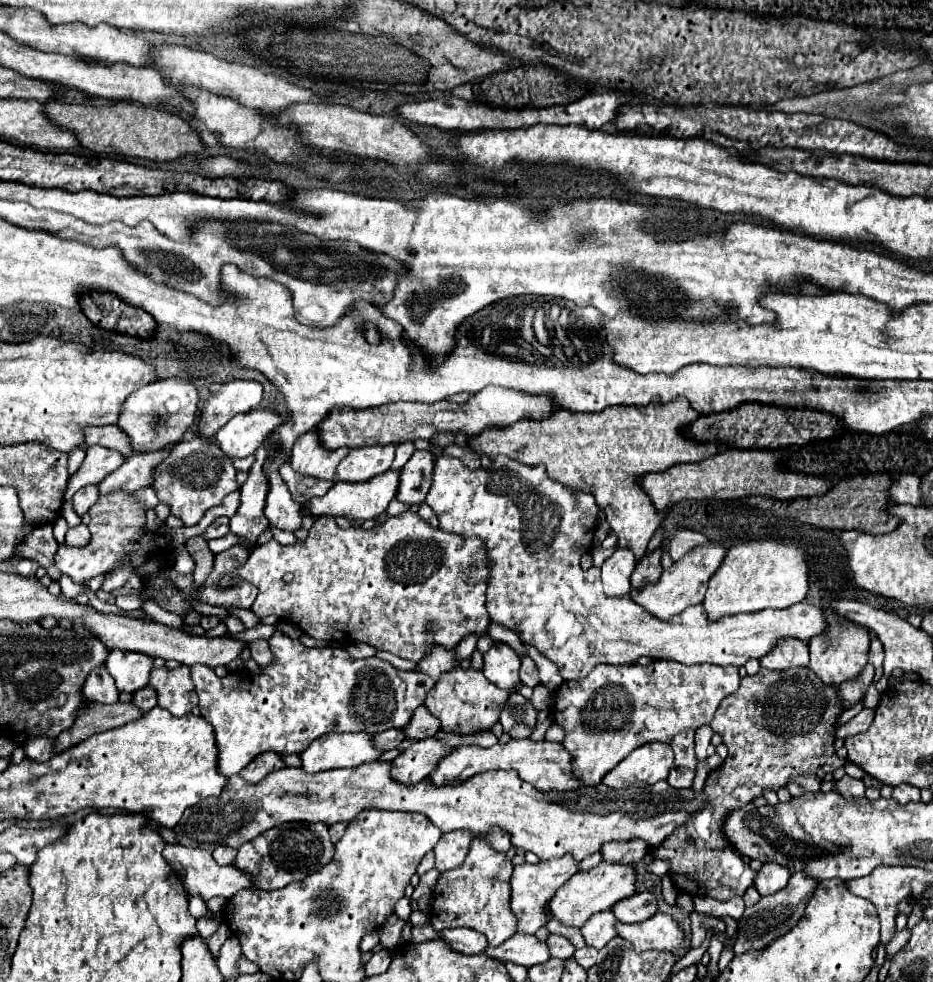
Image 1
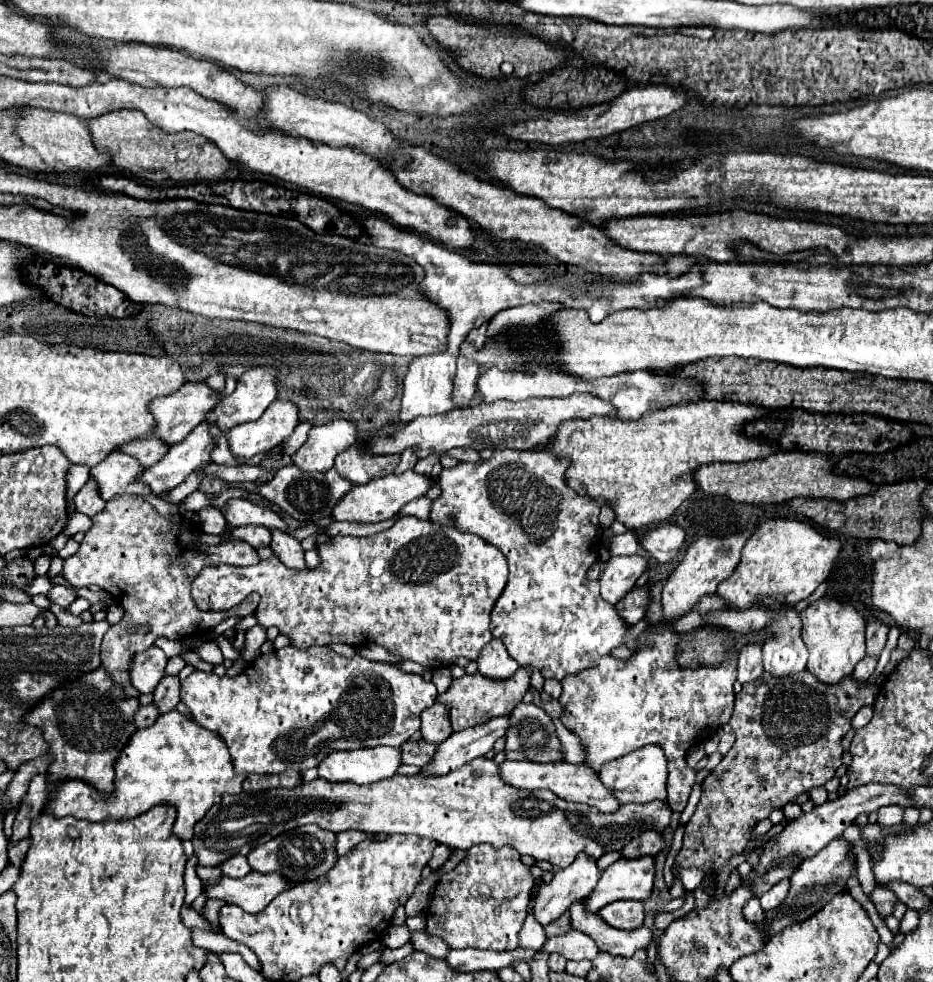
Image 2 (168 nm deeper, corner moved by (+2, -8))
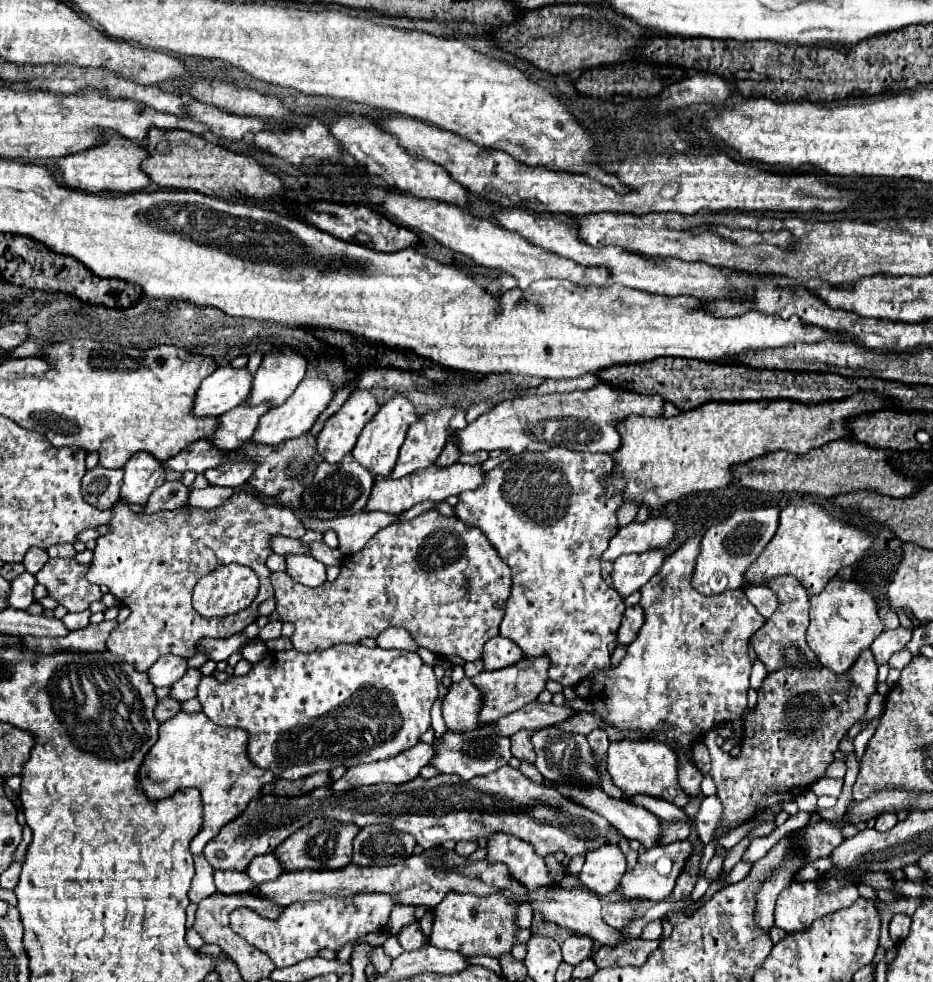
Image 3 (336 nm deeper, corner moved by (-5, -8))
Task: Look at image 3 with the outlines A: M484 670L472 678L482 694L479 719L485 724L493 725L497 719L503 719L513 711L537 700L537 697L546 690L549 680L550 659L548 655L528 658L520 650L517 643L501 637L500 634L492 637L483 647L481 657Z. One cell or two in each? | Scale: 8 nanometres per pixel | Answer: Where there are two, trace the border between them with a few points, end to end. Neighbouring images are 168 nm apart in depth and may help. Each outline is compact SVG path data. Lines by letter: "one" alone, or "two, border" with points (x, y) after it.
A: two, border (524, 657), (502, 668), (484, 670)

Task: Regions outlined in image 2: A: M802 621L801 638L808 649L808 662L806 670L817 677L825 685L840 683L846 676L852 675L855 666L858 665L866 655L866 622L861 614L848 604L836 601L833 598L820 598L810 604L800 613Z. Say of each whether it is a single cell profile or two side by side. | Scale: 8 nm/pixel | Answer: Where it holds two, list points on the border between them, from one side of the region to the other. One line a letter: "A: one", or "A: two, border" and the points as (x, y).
A: one

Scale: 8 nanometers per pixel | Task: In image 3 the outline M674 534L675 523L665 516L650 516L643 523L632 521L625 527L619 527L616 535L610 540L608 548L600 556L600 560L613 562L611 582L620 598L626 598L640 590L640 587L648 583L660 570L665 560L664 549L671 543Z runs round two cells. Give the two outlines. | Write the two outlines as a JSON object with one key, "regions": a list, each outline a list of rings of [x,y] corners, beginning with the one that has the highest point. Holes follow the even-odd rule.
{"regions":[[[[650,516],[643,523],[632,521],[625,527],[619,527],[600,560],[613,562],[620,555],[643,553],[657,548],[664,550],[675,537],[674,534],[675,523],[665,516]]],[[[657,548],[643,553],[620,555],[619,559],[613,561],[611,582],[620,598],[632,595],[650,581],[650,578],[664,564],[664,552],[664,550]]]]}

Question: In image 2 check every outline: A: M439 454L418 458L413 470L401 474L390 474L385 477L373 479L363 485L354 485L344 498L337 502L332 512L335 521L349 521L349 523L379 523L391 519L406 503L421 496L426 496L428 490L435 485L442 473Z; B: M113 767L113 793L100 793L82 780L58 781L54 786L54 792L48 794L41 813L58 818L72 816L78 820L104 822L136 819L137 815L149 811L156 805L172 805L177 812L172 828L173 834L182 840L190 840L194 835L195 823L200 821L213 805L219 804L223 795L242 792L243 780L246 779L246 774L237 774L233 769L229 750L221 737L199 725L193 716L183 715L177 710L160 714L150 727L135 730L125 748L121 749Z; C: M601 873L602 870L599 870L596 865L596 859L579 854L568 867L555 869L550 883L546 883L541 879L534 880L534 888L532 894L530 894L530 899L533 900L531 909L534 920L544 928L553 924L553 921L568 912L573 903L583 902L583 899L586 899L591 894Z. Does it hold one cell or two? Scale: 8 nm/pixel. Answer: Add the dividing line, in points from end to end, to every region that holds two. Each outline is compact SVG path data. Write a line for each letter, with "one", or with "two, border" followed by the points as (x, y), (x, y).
A: two, border (411, 470), (429, 475), (435, 481)
B: one
C: one

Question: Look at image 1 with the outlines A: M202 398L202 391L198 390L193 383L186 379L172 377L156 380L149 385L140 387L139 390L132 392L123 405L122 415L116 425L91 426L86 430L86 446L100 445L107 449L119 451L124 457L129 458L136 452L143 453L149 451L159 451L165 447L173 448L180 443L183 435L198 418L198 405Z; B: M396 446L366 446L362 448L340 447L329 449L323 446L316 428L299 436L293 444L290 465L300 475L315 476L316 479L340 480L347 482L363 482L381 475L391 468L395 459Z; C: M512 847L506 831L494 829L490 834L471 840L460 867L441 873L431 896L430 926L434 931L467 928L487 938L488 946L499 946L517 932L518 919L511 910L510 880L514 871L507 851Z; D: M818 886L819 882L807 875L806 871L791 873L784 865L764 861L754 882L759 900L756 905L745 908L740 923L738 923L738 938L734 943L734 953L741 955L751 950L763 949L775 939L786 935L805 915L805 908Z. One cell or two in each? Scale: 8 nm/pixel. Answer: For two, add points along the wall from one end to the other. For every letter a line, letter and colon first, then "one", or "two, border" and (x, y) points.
A: two, border (115, 425), (126, 433), (129, 437), (130, 445), (136, 451)
B: two, border (350, 448), (348, 453), (336, 465), (335, 477), (337, 479)
C: two, border (483, 836), (497, 850), (506, 853)
D: two, border (792, 873), (784, 887), (771, 894), (759, 896)

